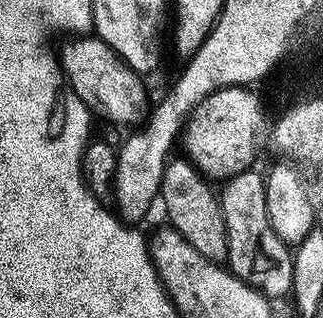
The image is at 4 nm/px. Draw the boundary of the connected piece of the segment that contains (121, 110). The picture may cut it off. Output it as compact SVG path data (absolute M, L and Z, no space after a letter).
M75 36L72 39L57 54L57 61L69 89L98 117L100 114L111 122L138 123L149 106L147 90L143 87L144 79L98 36Z

